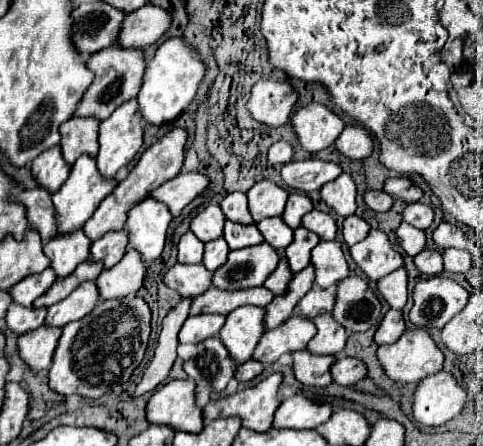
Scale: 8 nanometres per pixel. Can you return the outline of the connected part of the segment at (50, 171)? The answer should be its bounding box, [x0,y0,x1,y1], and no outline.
[31,145,71,193]

